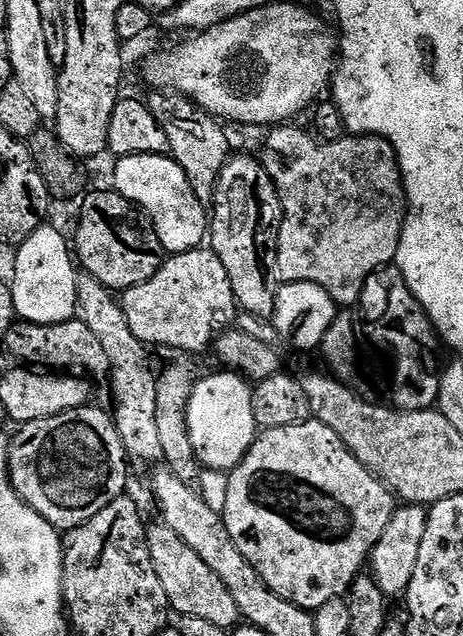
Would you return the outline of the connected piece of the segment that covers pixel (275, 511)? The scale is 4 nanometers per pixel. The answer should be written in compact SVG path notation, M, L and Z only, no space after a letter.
M314 421L289 425L281 429L266 429L262 433L256 434L255 444L247 450L247 456L229 472L227 480L229 481L229 498L225 500L225 509L221 514L225 521L225 529L229 529L229 537L233 537L233 545L237 545L237 549L241 549L245 561L249 561L249 565L253 565L253 569L257 569L257 573L265 581L269 590L277 593L285 601L303 607L312 613L326 602L348 594L351 582L364 570L371 550L375 548L377 541L381 541L381 533L385 533L389 521L397 510L396 496L387 485L382 483L369 469L365 469L365 465L361 465L361 461L357 461L355 454L343 444L341 437L337 437L337 433L333 433L333 429L329 429L329 425Z

